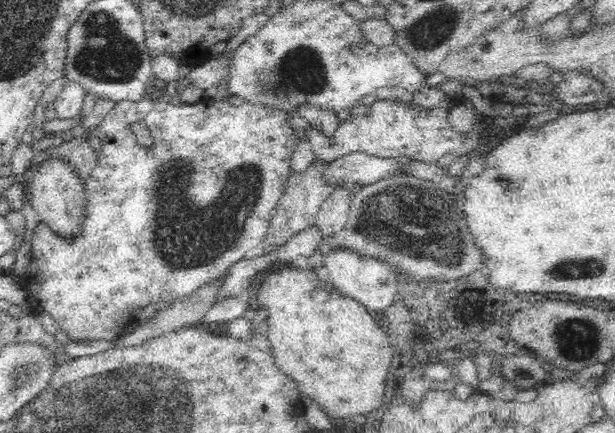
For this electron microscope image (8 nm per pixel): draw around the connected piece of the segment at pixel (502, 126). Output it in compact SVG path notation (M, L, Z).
M395 99L376 100L371 106L370 111L366 115L359 117L349 117L342 120L335 134L333 134L333 148L325 148L325 135L311 128L305 130L304 136L311 145L314 158L320 160L332 161L352 152L364 152L369 156L377 158L411 158L412 160L421 160L421 162L438 162L439 158L444 154L454 154L455 158L472 152L479 146L479 137L483 133L483 129L487 124L496 124L497 128L490 132L492 136L496 136L499 132L509 130L509 126L519 124L521 119L517 117L485 117L481 113L476 113L477 124L467 132L461 134L448 121L450 109L444 107L425 108L413 103L405 103L403 101L396 102Z

